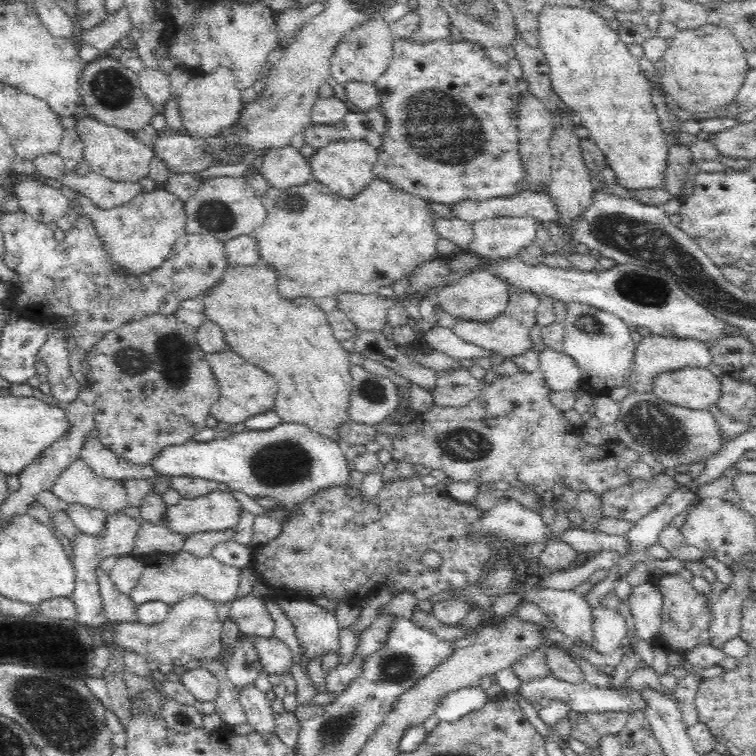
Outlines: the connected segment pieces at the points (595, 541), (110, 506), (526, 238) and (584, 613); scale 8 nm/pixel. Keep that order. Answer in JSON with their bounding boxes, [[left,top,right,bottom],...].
[[559,528,626,555],[50,458,134,513],[466,215,542,262],[523,588,595,649]]

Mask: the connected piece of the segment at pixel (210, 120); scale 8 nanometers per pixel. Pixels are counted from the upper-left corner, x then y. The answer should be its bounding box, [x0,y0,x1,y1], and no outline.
[175,66,243,139]

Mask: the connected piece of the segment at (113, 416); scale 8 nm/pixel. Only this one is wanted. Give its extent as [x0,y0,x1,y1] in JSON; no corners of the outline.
[86,314,221,465]

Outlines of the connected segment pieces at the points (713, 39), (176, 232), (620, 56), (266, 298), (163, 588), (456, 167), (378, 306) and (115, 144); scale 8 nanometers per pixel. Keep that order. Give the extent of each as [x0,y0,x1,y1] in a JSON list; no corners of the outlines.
[[658,23,750,112],[74,189,187,274],[538,2,670,189],[202,262,352,439],[135,549,240,605],[373,12,530,207],[334,292,398,330],[74,112,155,180]]

